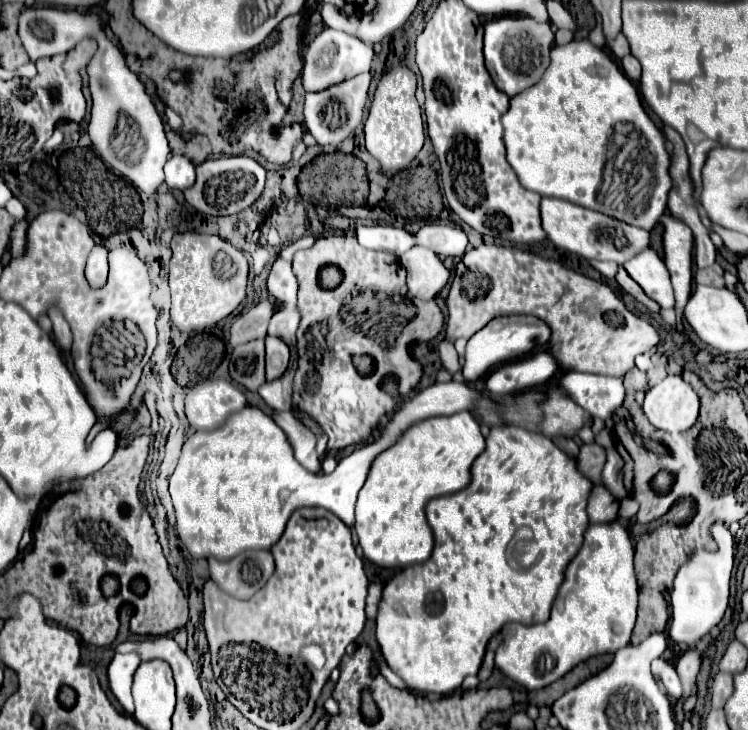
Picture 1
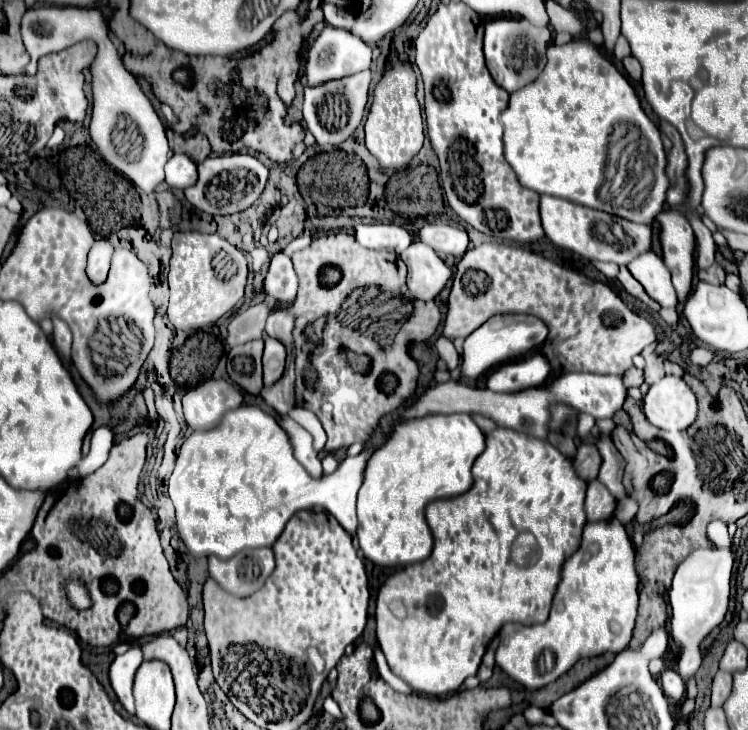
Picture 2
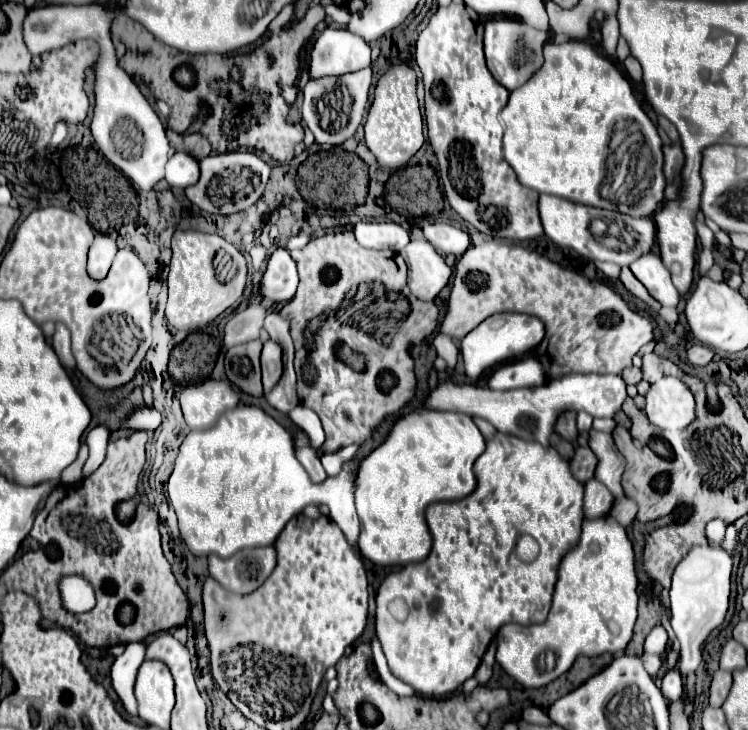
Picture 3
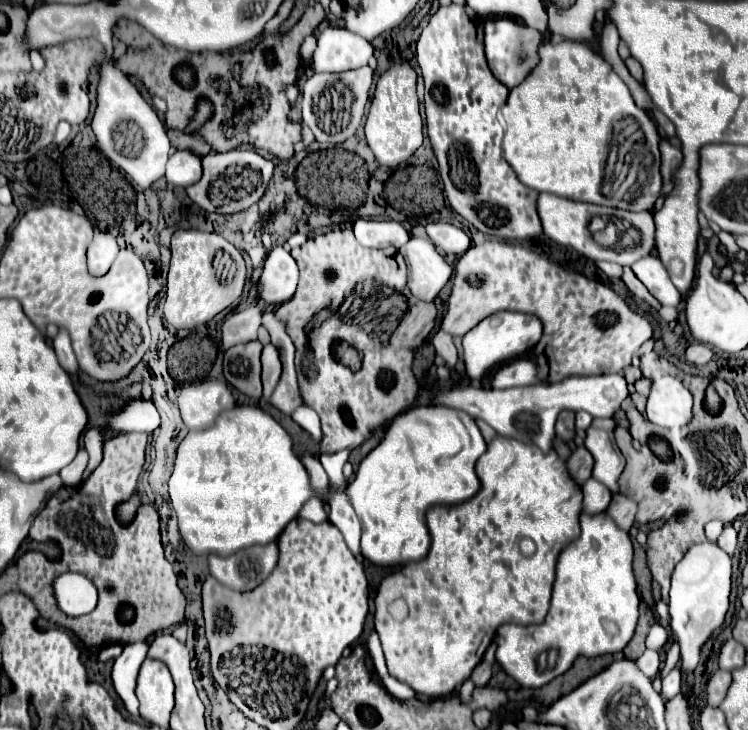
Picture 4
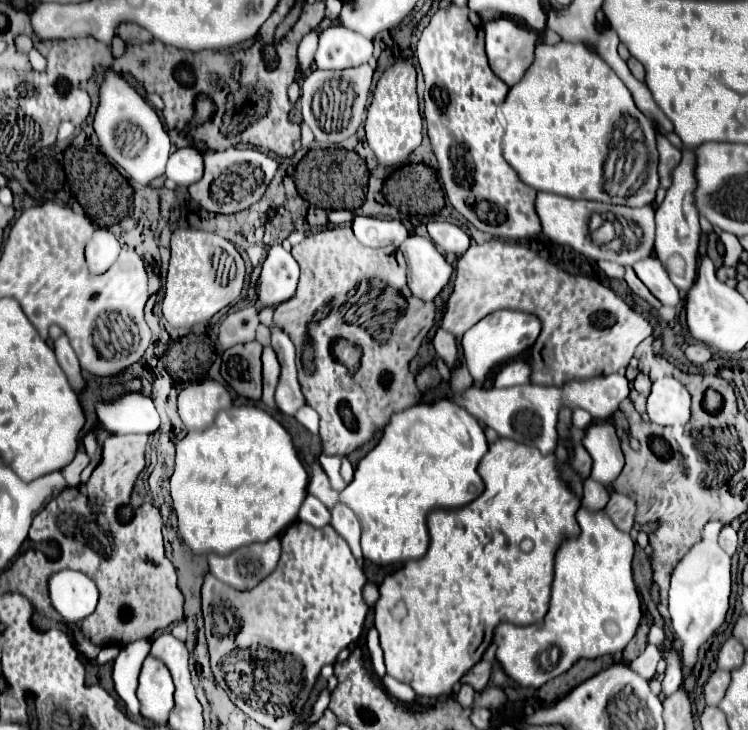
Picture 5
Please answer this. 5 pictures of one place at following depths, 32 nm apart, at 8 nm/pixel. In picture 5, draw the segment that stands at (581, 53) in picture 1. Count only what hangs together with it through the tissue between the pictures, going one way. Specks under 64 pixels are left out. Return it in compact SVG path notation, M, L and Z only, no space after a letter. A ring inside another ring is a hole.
M564 40L556 46L540 42L536 46L536 64L532 64L520 84L510 88L502 112L506 118L502 154L530 188L574 200L594 200L630 208L642 208L654 202L660 188L656 128L636 108L630 90L616 72L590 46ZM624 114L638 120L648 146L650 166L640 190L630 198L614 202L604 192L604 162L608 158L614 124Z

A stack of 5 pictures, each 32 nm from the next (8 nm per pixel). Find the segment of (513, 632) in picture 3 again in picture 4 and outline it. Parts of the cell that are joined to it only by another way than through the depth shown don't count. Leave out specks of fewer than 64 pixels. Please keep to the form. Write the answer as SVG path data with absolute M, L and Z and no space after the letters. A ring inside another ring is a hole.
M582 514L582 534L558 558L552 608L542 624L502 624L496 632L496 660L508 676L526 688L540 688L564 674L578 656L622 652L634 634L640 596L636 592L630 530L624 532L608 514Z

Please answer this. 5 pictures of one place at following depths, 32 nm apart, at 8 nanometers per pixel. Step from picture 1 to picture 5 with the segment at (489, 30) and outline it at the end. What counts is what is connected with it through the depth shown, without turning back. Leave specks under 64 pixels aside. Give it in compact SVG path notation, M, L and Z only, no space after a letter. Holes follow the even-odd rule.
M506 18L486 22L484 32L486 32L486 54L488 54L490 68L506 86L512 88L514 84L518 84L522 80L522 76L532 66L534 50L536 50L536 44L540 42L540 34L536 30L522 28L522 26L514 24L512 20L506 20Z

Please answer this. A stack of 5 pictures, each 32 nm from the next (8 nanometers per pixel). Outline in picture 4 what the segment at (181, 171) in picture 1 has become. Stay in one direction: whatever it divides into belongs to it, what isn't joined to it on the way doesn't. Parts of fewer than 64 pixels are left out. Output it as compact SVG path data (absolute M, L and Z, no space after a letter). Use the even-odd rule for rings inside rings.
M178 150L166 164L166 180L174 186L186 188L200 180L200 158L188 150Z

